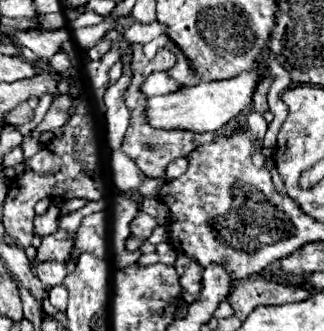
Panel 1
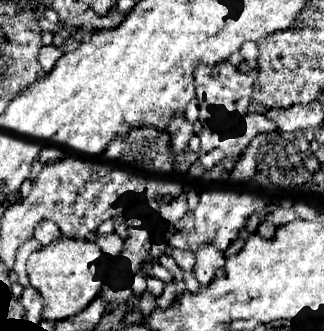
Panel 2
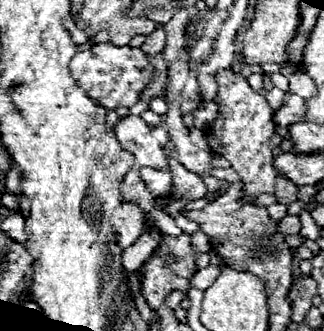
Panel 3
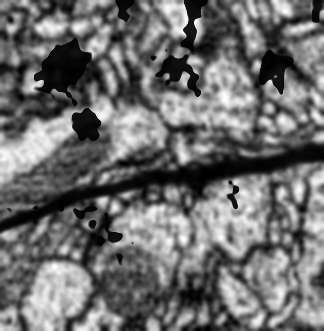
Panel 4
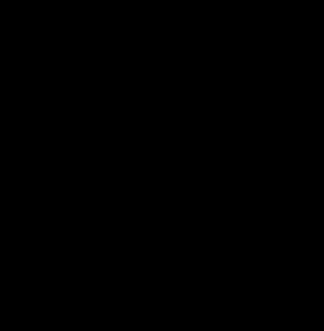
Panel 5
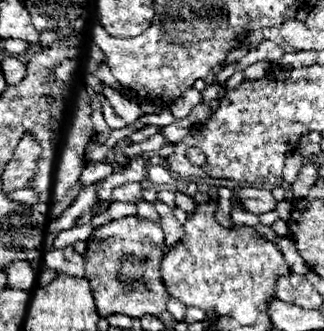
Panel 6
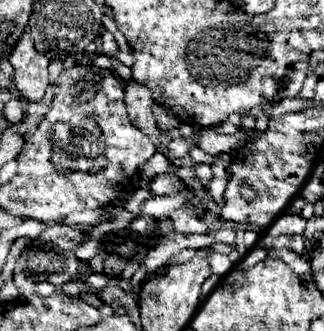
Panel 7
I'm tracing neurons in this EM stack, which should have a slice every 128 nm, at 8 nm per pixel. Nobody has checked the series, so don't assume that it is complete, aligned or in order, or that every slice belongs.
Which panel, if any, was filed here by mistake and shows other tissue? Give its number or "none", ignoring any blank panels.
1

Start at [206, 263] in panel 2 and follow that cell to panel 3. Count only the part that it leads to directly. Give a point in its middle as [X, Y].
[301, 169]

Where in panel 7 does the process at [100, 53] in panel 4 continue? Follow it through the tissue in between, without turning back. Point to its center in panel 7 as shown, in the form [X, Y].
[81, 154]

